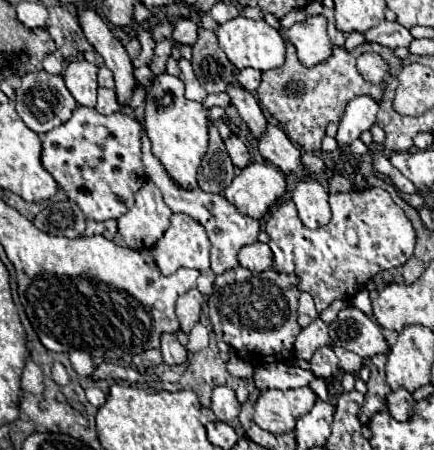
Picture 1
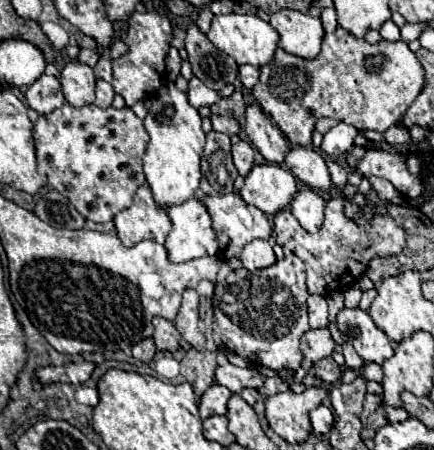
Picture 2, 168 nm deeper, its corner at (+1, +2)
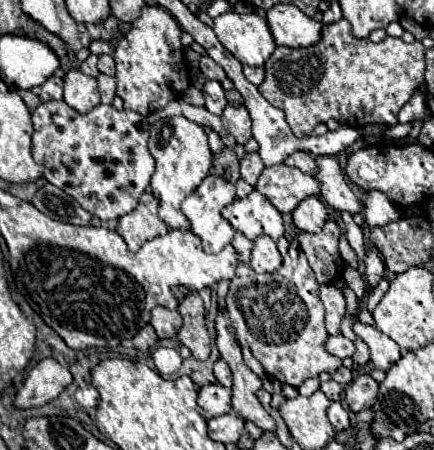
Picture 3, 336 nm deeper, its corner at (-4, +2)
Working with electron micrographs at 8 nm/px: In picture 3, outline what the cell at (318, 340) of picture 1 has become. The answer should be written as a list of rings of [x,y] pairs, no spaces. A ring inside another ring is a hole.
[[[342,335],[328,337],[328,341],[326,341],[324,347],[326,347],[326,351],[328,351],[330,355],[340,357],[340,359],[344,359],[344,357],[352,357],[352,353],[354,353],[354,345],[352,345],[346,337],[342,337]]]

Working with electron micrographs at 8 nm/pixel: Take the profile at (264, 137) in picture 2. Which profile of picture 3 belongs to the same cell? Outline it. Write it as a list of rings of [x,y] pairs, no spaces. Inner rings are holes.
[[[304,151],[292,153],[290,157],[284,159],[284,163],[290,165],[290,167],[298,167],[302,173],[308,173],[308,175],[314,175],[316,173],[316,163],[314,163],[312,155],[310,153],[304,153]]]

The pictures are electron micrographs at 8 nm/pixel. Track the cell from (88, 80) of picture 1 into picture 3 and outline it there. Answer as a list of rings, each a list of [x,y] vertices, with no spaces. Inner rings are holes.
[[[70,69],[64,77],[64,101],[80,113],[94,109],[100,103],[96,79],[78,69]]]

